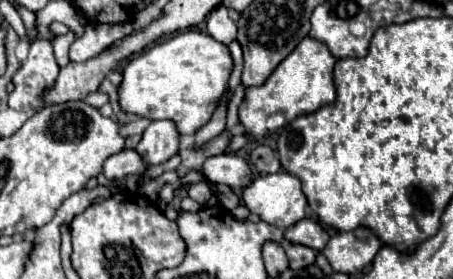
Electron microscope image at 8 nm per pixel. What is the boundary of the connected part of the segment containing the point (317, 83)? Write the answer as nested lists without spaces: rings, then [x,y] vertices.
[[[306,37],[266,79],[260,87],[246,89],[246,97],[238,109],[240,123],[246,129],[246,135],[252,139],[262,139],[272,135],[280,127],[288,125],[300,115],[310,115],[320,107],[336,99],[332,69],[336,59],[330,55],[328,47],[312,37]]]

